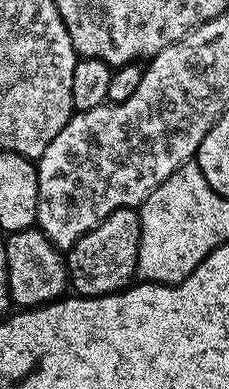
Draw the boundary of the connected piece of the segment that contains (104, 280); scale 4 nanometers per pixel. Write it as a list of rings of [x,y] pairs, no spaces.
[[[134,208],[113,210],[93,230],[89,230],[66,253],[67,275],[72,289],[80,296],[107,296],[110,292],[121,292],[136,279],[137,258],[139,257],[139,243],[141,242],[141,222],[139,213]]]

